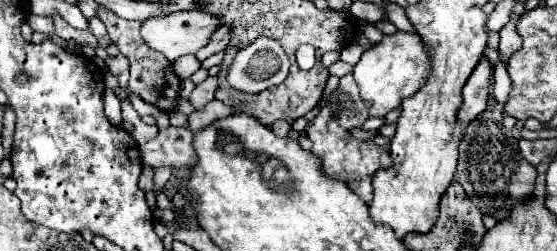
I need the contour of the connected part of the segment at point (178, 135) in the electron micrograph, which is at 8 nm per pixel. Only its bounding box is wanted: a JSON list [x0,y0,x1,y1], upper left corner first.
[141,128,197,168]

